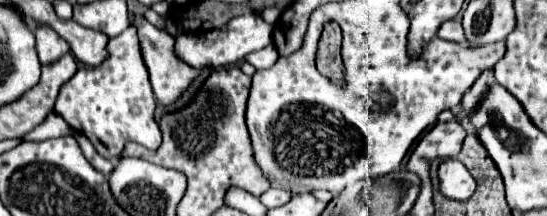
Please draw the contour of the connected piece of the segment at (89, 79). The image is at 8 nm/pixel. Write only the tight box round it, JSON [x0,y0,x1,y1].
[54,26,162,160]

